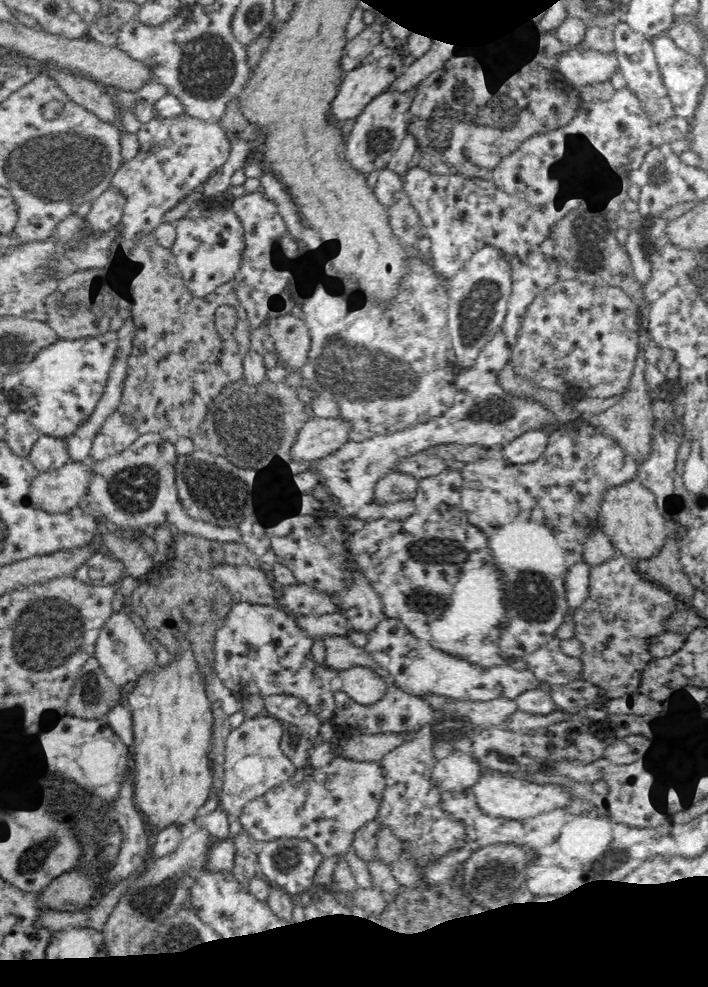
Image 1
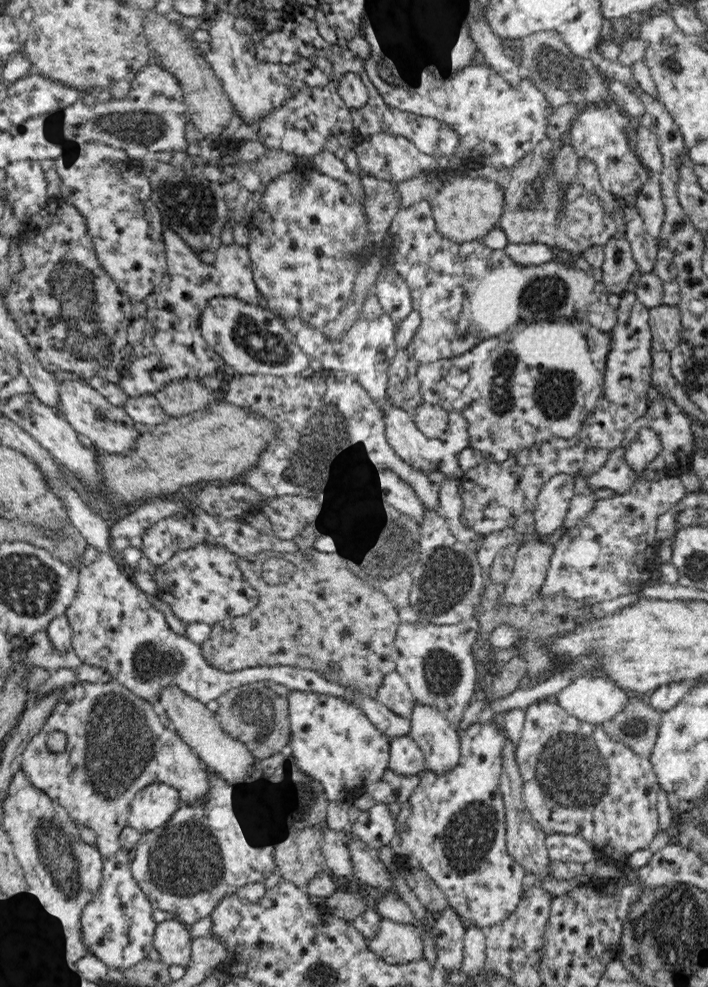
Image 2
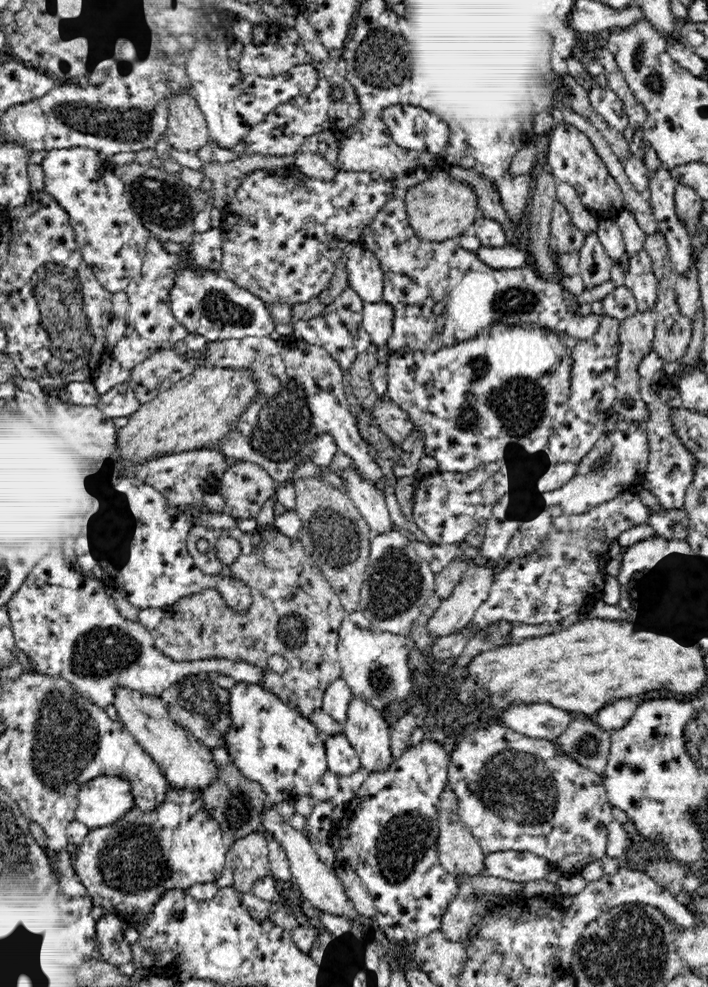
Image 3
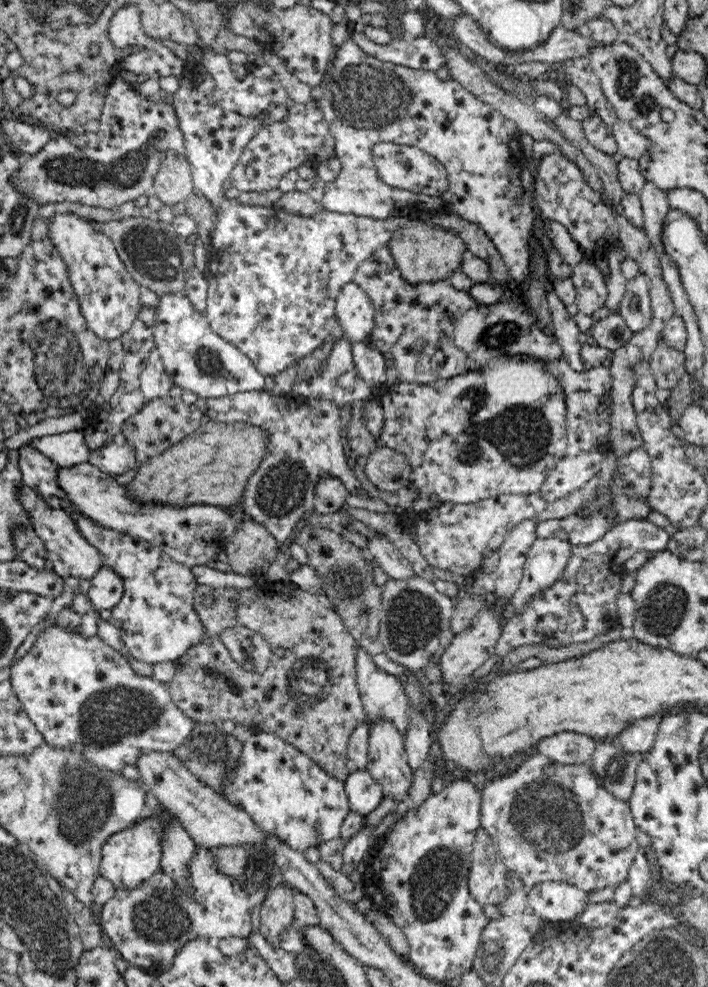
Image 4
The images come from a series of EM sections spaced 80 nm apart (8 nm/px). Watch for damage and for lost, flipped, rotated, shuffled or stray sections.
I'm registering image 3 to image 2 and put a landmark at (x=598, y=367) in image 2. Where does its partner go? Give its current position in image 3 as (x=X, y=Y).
(x=568, y=379)

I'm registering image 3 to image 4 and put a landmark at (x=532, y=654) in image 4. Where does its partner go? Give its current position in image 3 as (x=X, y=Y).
(x=511, y=627)

